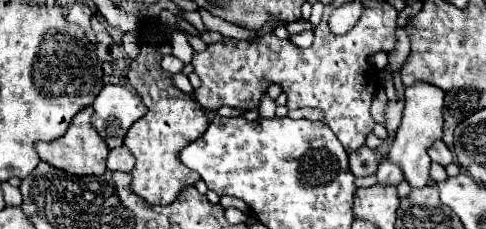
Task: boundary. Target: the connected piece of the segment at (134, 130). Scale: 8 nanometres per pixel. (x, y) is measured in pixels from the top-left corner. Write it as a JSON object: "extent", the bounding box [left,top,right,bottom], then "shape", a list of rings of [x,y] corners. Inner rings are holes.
{"extent":[124,21,208,205],"shape":[[[144,21],[140,25],[140,37],[142,39],[142,49],[140,55],[130,63],[128,71],[128,81],[136,89],[136,93],[142,97],[144,105],[148,107],[148,113],[138,119],[126,133],[124,145],[130,149],[130,153],[136,157],[136,165],[132,169],[132,191],[142,197],[148,205],[168,205],[180,195],[184,187],[194,185],[200,175],[180,161],[178,153],[182,147],[190,145],[196,141],[204,131],[208,129],[208,117],[200,109],[200,105],[180,89],[176,89],[170,81],[170,73],[160,67],[162,55],[156,51],[156,45],[160,43],[154,37],[154,25],[150,21]]]}

